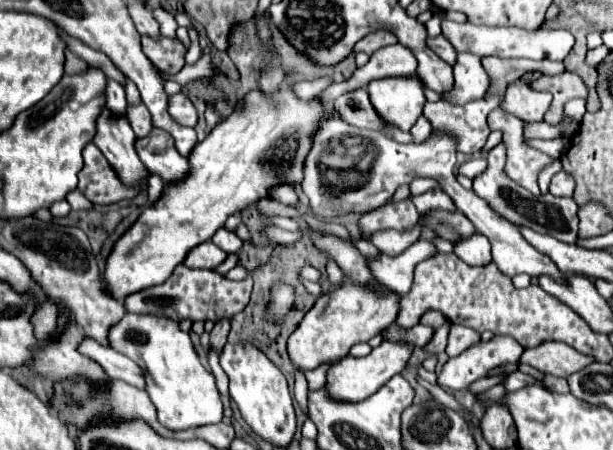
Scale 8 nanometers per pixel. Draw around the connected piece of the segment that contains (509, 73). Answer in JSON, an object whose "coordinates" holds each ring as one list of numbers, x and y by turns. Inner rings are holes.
{"coordinates":[[485,57,485,59,481,59,481,65,483,65,483,69,485,69,485,71,487,71,487,75,489,75,489,79,491,79,491,85,489,85,489,89,487,89,487,93,485,93,485,97,491,97,491,95,503,95,503,93,505,93,505,89,507,89,507,85,509,85,509,83,511,83,511,81,517,81,517,79,521,79,521,77,523,77,523,75,525,75,525,73,531,73,534,71,540,71,543,74,555,73,555,71,553,71,553,69,557,69,557,63,563,63,563,62,549,61,547,59,545,59,543,61,533,61,533,60,529,60,529,59,501,59,501,57]]}

